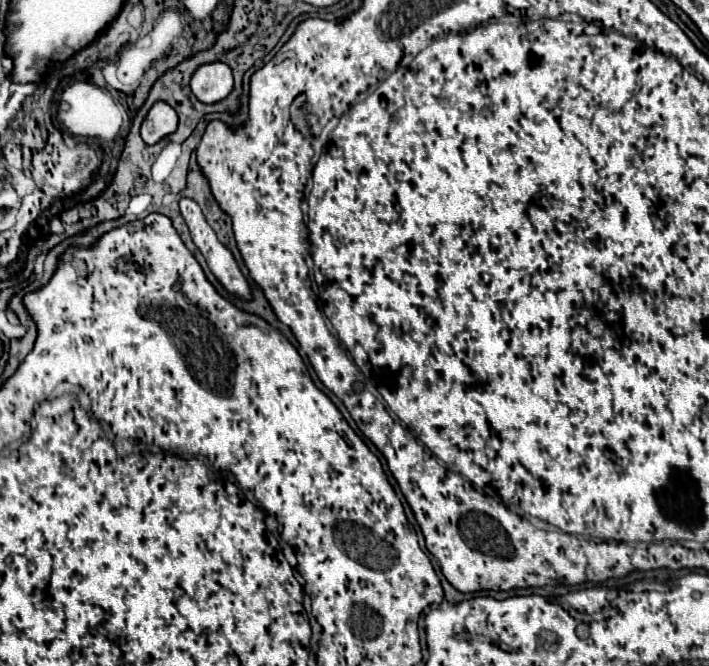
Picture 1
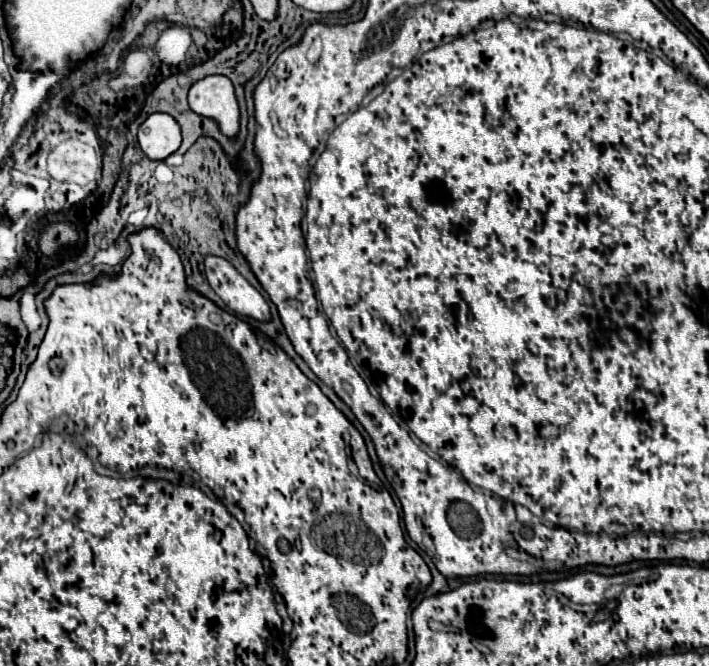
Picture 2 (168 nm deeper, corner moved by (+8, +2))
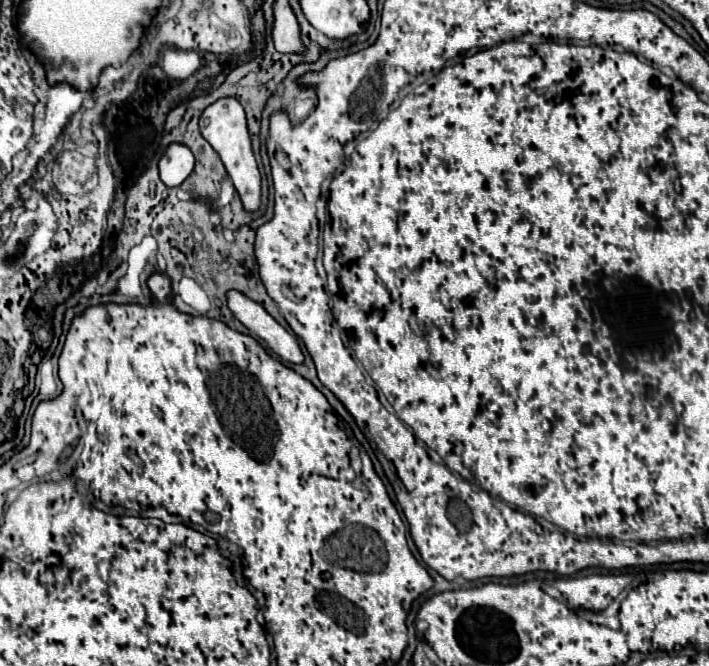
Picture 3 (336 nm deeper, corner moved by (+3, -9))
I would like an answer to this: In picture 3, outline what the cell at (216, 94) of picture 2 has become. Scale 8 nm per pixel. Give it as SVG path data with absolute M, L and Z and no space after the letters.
M219 98L217 102L209 104L199 120L199 128L203 138L217 150L217 154L221 156L227 174L233 178L237 194L245 206L245 210L257 210L259 208L259 196L261 196L261 176L259 176L259 168L251 150L251 138L247 132L247 118L245 118L245 110L239 104L237 98Z

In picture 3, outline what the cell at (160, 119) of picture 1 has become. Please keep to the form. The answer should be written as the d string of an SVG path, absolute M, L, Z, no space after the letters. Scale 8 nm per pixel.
M169 144L165 154L159 158L159 176L167 186L179 186L195 166L193 152L185 144Z

